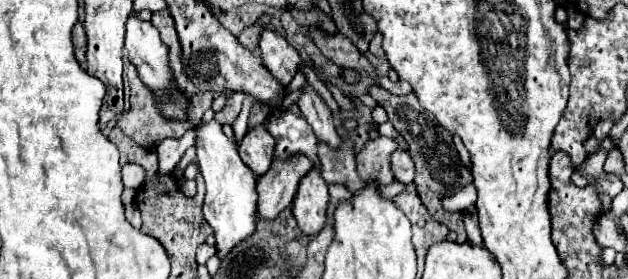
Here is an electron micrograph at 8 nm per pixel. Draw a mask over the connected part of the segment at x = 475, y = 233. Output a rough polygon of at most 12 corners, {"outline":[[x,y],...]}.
{"outline":[[476,212],[466,214],[468,242],[482,246]]}

